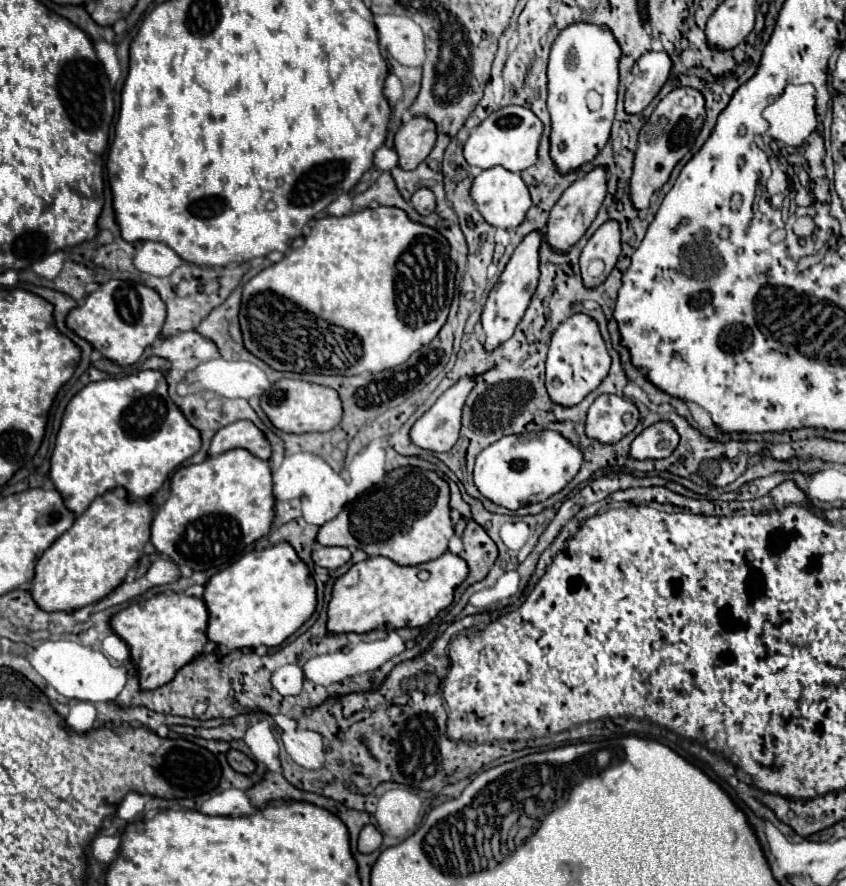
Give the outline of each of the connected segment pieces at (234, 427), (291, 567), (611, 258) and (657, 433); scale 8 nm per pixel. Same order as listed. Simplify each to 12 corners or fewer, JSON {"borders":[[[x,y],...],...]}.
{"borders":[[[251,420],[221,428],[209,456],[245,448],[263,460],[269,440]],[[289,542],[205,584],[221,656],[279,646],[317,608]],[[617,220],[597,228],[581,252],[587,288],[609,276],[621,254]],[[669,420],[645,428],[631,444],[637,460],[667,458],[679,444]]]}

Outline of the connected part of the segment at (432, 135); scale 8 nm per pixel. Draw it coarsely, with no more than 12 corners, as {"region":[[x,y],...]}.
{"region":[[413,116],[395,134],[403,170],[417,168],[433,150],[437,126]]}

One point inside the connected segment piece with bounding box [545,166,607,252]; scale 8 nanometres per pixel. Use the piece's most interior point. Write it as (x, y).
(572, 215)

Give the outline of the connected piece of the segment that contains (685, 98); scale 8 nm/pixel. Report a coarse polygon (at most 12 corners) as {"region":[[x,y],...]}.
{"region":[[695,88],[671,90],[639,132],[631,200],[649,208],[705,122]]}

